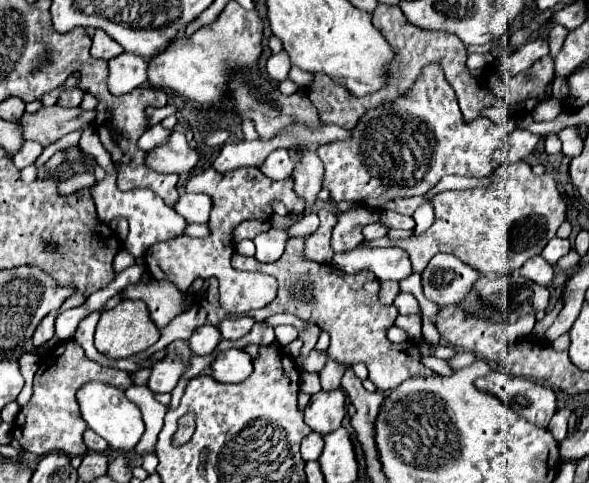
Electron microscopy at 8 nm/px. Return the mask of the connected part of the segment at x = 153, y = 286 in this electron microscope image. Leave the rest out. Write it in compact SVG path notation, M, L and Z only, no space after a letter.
M151 278L147 284L127 286L123 290L123 296L143 300L149 306L151 320L157 324L159 330L193 306L187 294L177 290L177 286L173 286L167 280L155 280L155 278Z

